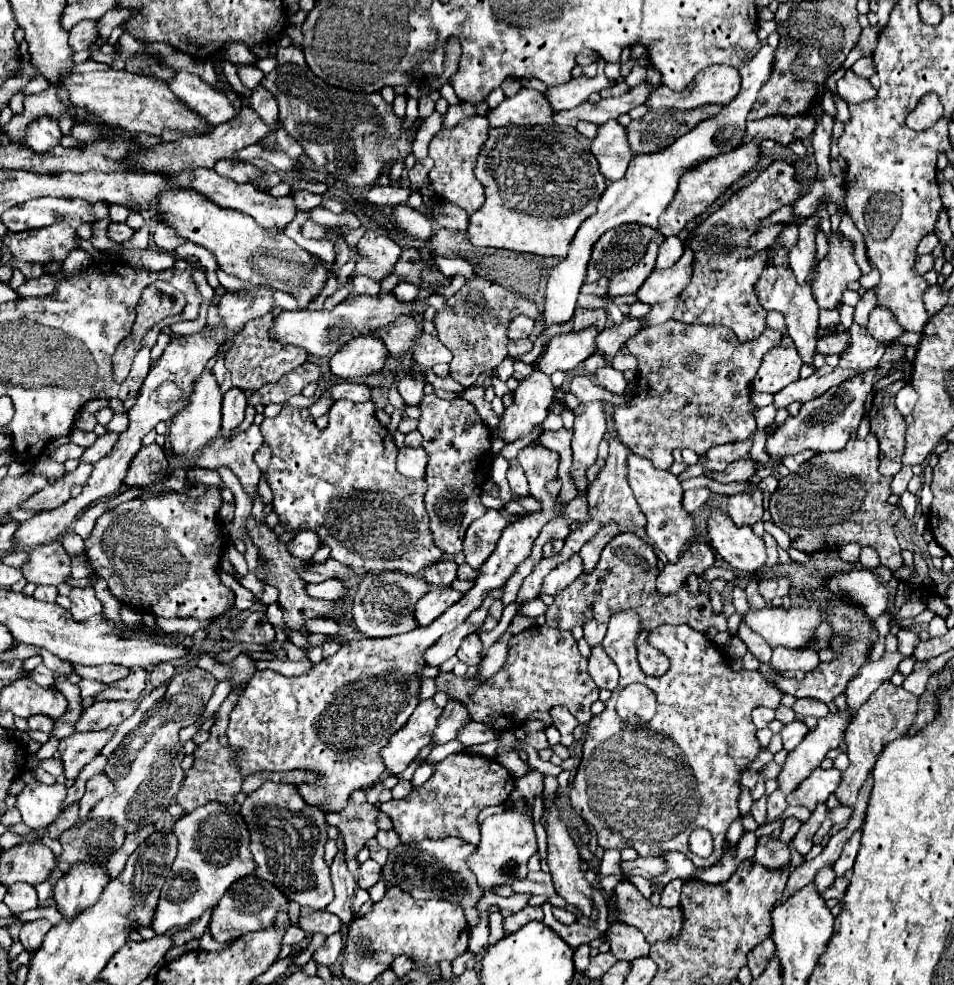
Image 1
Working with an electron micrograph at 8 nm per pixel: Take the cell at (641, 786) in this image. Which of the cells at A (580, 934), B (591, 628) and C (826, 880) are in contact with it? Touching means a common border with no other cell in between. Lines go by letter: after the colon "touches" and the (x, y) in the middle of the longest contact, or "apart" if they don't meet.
A: apart
B: touches (604, 634)
C: apart

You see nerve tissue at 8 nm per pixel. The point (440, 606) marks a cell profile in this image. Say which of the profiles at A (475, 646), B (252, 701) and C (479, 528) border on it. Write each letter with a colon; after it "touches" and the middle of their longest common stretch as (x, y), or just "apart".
A: apart
B: touches (441, 613)
C: apart

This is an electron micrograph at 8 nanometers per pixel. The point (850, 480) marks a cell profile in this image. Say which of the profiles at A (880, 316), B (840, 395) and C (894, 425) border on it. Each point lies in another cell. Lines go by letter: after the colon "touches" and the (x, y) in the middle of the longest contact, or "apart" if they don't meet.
A: apart
B: touches (836, 450)
C: touches (878, 456)

